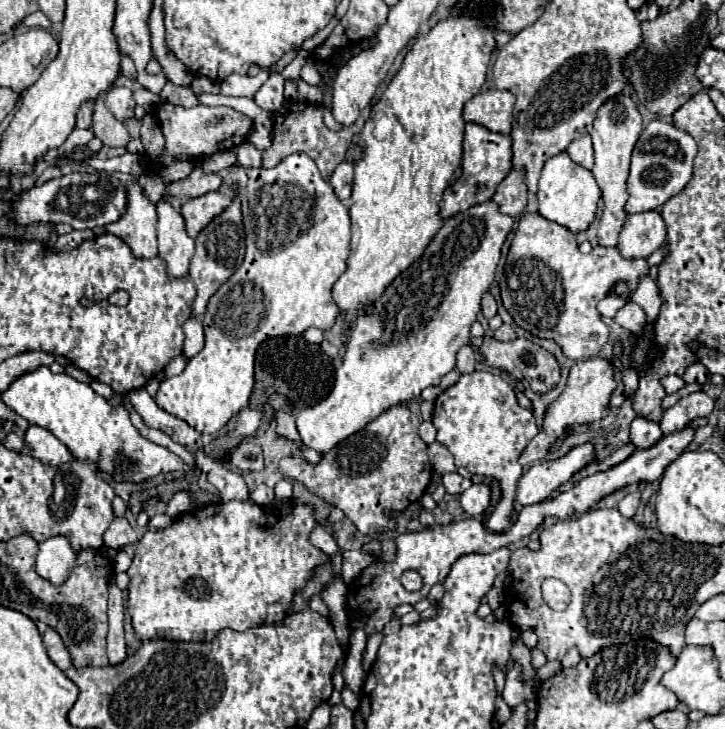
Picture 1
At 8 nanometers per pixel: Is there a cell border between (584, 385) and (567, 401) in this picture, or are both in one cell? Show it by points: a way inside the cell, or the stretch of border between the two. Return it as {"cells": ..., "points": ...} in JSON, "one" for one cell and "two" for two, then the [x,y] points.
{"cells":"one","points":[[582,400]]}

